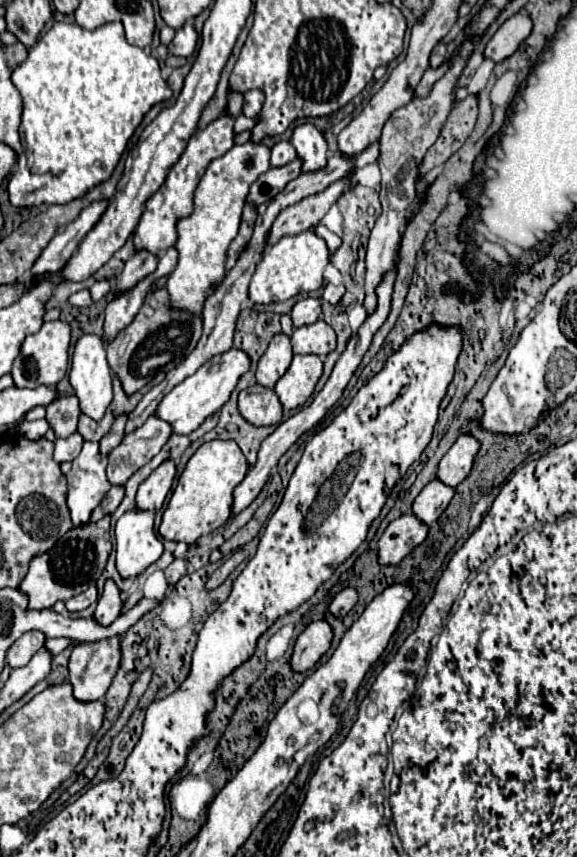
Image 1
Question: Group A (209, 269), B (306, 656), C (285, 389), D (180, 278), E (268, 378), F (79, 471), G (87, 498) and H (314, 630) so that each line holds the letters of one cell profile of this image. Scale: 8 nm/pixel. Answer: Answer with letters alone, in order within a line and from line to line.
A D
B H
C
E
F G

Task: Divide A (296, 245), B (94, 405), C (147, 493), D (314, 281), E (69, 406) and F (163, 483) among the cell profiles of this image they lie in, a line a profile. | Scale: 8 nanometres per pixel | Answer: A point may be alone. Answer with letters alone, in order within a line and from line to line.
A D
B
C F
E

